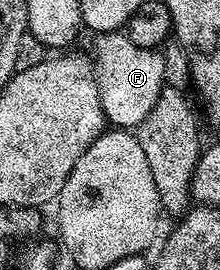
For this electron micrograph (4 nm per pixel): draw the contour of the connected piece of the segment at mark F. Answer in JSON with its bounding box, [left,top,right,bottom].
[94,31,165,130]

